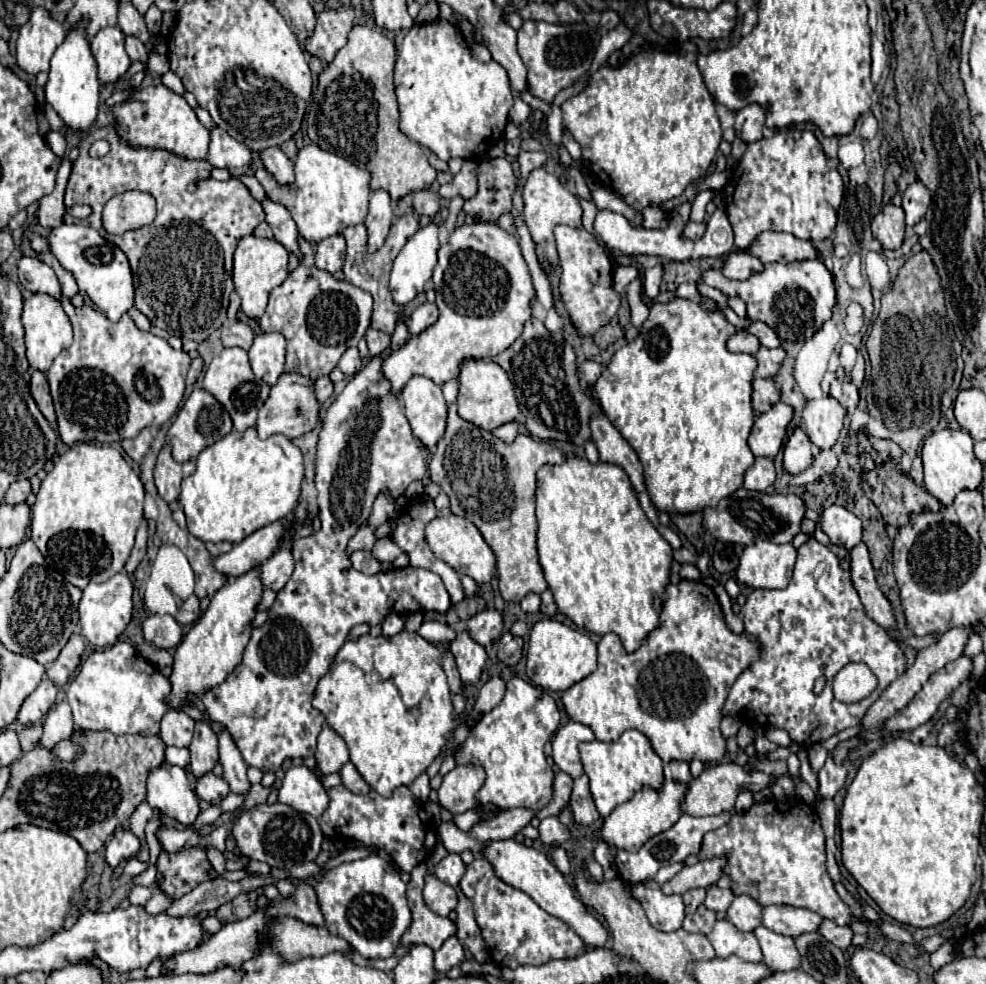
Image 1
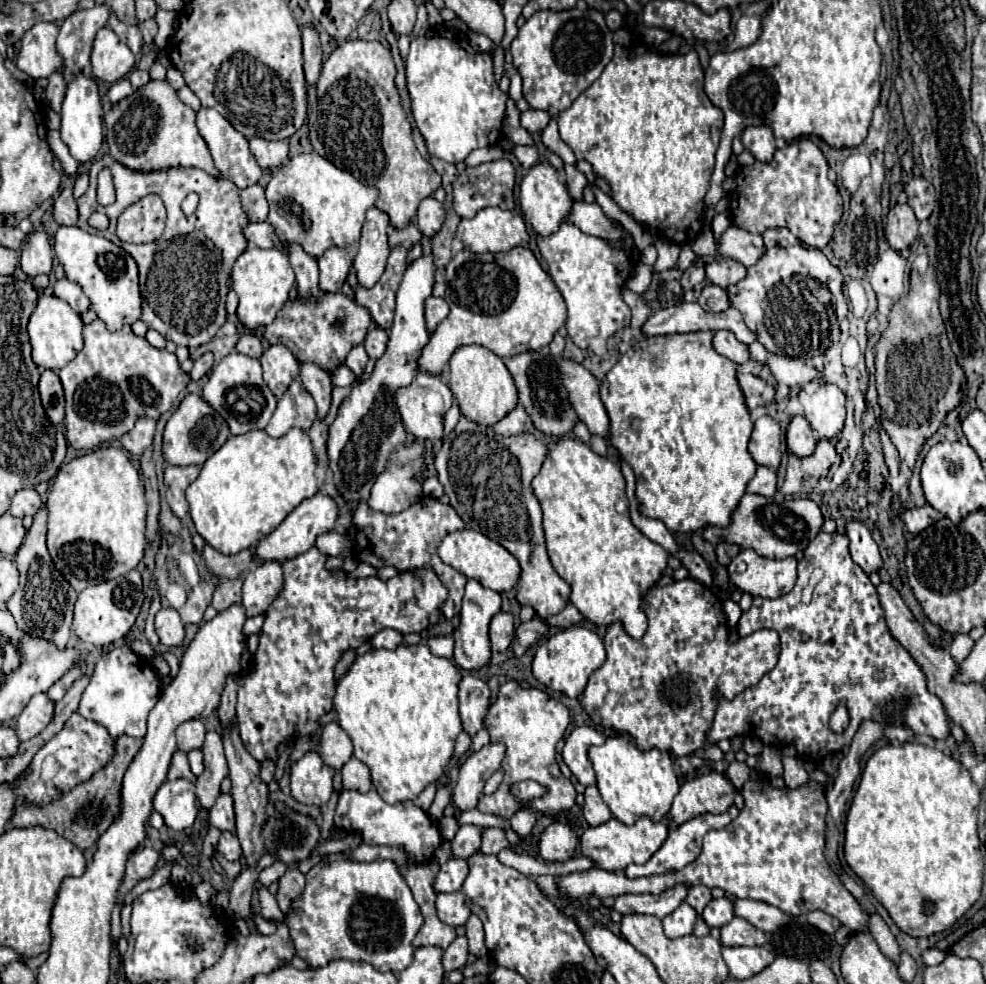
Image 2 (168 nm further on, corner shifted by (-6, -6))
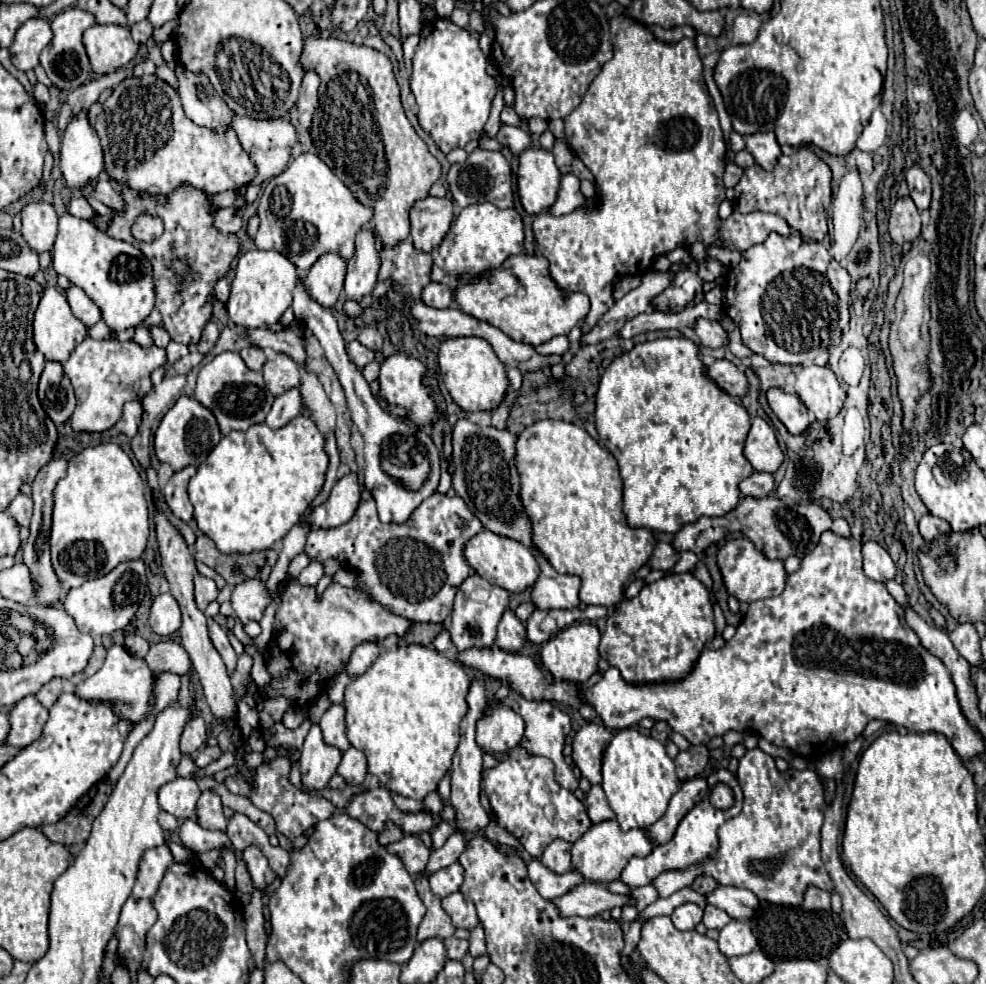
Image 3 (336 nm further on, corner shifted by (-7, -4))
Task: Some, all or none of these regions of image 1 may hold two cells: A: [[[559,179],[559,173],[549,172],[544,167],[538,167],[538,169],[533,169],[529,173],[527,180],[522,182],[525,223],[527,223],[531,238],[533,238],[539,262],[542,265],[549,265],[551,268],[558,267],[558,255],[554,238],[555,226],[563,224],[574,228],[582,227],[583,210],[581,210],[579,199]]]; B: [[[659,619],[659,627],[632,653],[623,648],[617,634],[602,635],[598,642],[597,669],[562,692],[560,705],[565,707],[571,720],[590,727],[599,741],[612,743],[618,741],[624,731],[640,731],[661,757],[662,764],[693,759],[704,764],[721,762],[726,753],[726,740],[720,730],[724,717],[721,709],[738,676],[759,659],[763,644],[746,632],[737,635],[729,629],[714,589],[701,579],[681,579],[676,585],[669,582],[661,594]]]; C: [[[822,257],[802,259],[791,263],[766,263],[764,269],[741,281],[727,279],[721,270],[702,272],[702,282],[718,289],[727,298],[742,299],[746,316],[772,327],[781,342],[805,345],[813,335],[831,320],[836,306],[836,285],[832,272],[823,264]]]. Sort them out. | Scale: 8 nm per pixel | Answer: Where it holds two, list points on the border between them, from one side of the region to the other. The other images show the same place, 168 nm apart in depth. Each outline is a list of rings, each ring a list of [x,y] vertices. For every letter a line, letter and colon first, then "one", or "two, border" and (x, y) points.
A: one
B: one
C: one

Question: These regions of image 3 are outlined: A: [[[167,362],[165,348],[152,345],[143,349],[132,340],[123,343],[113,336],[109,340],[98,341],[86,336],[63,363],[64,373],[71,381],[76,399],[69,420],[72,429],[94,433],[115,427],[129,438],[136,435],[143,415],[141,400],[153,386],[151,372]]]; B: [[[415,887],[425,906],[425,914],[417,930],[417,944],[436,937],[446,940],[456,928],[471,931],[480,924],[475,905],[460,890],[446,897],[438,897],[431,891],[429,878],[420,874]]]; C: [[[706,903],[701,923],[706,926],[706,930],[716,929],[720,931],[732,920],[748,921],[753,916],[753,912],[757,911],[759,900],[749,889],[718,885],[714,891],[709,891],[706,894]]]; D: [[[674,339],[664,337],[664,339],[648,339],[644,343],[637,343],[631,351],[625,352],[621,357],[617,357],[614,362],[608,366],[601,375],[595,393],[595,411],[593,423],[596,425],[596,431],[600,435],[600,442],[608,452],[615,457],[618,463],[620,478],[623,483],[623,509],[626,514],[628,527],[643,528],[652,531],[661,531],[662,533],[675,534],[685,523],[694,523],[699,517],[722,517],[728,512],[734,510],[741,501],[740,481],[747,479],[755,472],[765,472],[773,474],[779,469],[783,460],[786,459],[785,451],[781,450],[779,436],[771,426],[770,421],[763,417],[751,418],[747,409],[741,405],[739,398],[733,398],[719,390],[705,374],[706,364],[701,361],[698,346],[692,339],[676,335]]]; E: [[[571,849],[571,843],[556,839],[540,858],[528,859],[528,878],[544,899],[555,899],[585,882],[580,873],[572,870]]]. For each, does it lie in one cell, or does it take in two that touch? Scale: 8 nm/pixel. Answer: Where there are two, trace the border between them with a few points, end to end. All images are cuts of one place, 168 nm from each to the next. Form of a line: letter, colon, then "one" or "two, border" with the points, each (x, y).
A: two, border (140, 400), (128, 400), (121, 407), (121, 415), (114, 426)
B: two, border (441, 898), (440, 904), (443, 910), (456, 927)
C: two, border (707, 904), (711, 903), (725, 910), (733, 919)
D: two, border (751, 418), (750, 428), (747, 432), (742, 452), (755, 471)
E: two, border (539, 858), (554, 873), (561, 874), (571, 870)

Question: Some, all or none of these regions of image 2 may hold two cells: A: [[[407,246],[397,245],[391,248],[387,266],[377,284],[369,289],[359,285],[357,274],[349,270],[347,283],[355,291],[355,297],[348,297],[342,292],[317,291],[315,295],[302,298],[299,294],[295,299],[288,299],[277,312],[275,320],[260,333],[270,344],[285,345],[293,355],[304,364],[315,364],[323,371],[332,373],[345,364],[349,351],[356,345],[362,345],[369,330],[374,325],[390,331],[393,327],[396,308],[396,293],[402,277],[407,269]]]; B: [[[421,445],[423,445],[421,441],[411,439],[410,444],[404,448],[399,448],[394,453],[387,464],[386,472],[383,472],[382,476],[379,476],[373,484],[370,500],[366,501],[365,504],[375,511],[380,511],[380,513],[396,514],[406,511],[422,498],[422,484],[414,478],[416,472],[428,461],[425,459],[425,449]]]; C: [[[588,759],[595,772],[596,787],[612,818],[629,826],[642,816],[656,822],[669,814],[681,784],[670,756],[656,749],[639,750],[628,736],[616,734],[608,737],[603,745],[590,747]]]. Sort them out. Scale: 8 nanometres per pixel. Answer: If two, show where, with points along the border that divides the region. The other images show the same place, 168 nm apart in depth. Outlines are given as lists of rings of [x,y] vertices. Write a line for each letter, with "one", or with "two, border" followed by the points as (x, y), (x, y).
A: two, border (353, 300), (369, 311), (375, 324)
B: one
C: one

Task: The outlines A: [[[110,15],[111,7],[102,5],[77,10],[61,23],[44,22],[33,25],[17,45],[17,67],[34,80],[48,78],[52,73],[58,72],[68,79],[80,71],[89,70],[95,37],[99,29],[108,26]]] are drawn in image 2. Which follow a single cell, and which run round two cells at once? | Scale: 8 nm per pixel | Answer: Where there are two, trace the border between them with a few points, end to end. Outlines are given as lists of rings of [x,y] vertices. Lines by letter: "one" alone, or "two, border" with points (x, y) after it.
A: two, border (59, 23), (55, 46), (63, 60), (60, 68), (61, 71)

